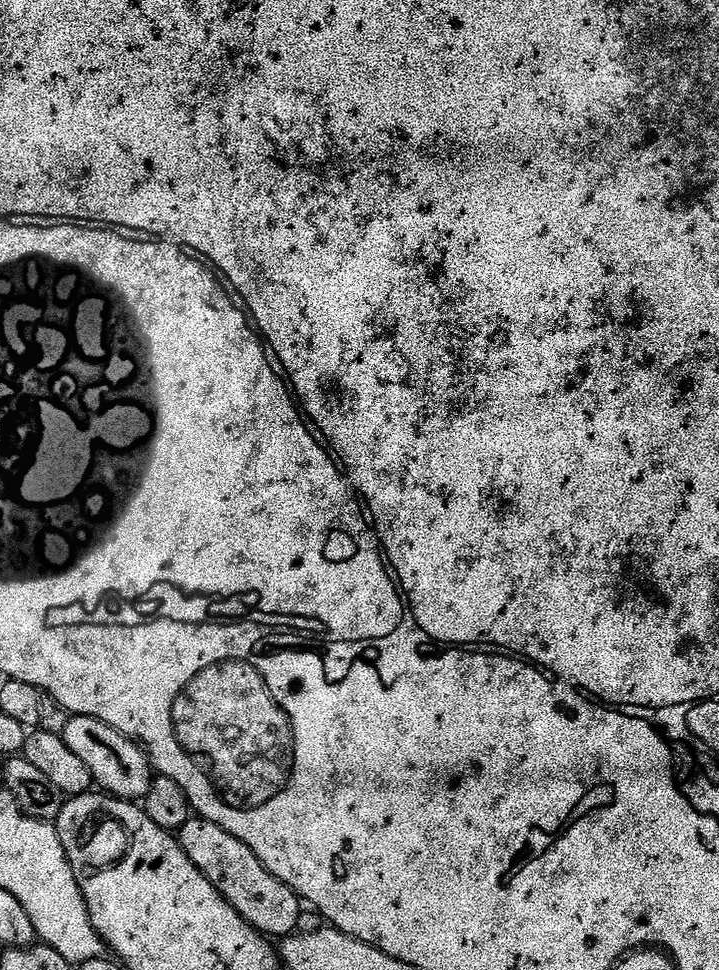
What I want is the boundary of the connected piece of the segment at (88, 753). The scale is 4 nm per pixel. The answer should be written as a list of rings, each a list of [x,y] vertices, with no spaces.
[[[72,716],[63,733],[66,746],[86,762],[93,781],[101,784],[107,795],[121,800],[139,801],[152,789],[154,769],[144,751],[135,740],[123,736],[118,730],[106,726],[89,716]]]

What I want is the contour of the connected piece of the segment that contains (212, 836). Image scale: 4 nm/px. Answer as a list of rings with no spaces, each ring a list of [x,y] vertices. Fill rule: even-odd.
[[[190,818],[178,829],[180,847],[198,866],[198,870],[219,892],[226,902],[238,910],[248,924],[263,932],[269,938],[287,938],[297,931],[302,901],[296,891],[286,886],[238,838],[234,838],[222,826],[203,818]]]

